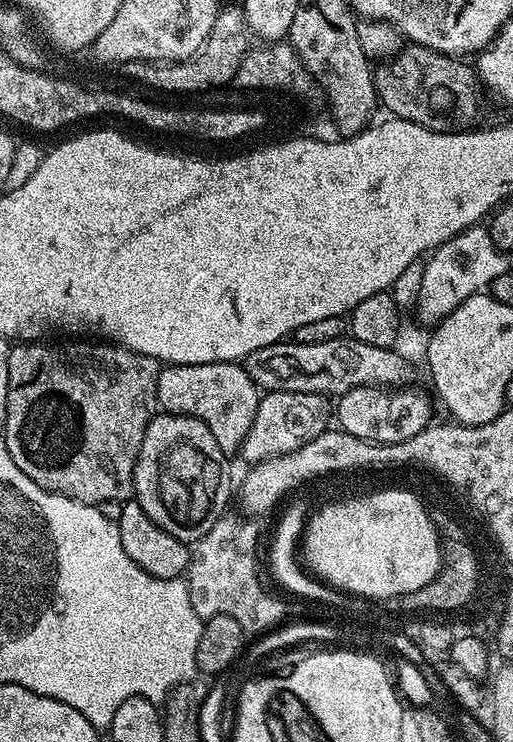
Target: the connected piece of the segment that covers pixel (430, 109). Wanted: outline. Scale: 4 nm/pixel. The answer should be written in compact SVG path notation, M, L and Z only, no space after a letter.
M407 43L404 49L389 59L385 64L375 67L376 95L382 108L386 108L391 117L399 120L409 120L415 124L421 124L423 128L443 129L452 125L460 130L468 130L480 116L480 91L482 85L476 75L475 69L463 59L450 57L444 53L430 50L421 44Z

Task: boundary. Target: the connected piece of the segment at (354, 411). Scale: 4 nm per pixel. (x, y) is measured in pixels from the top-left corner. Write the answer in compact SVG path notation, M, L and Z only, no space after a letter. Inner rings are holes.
M373 386L354 388L345 392L334 404L334 420L339 431L354 434L354 438L368 440L372 444L393 444L406 438L414 438L430 423L428 400L412 386Z

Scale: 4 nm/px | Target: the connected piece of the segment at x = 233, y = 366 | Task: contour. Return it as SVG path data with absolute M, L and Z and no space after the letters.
M219 360L209 364L169 364L161 367L156 402L169 416L193 416L206 422L206 426L210 426L210 434L214 434L214 442L218 442L225 457L232 458L239 453L246 434L250 432L254 414L258 414L261 395L261 389L257 388L256 381L246 374L243 363Z

